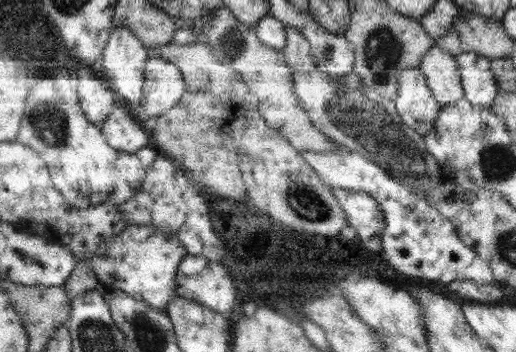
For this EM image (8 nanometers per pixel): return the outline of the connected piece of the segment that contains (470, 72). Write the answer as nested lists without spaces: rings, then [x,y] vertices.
[[[474,51],[456,56],[455,61],[465,100],[476,106],[490,109],[500,90],[490,69],[490,59]]]

